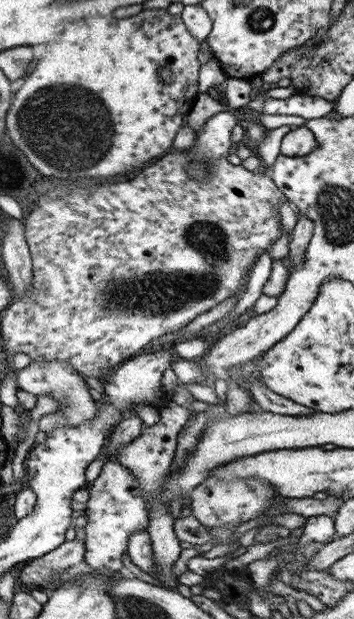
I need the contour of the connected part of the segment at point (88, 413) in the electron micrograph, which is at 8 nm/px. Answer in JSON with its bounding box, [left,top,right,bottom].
[16,361,95,433]

